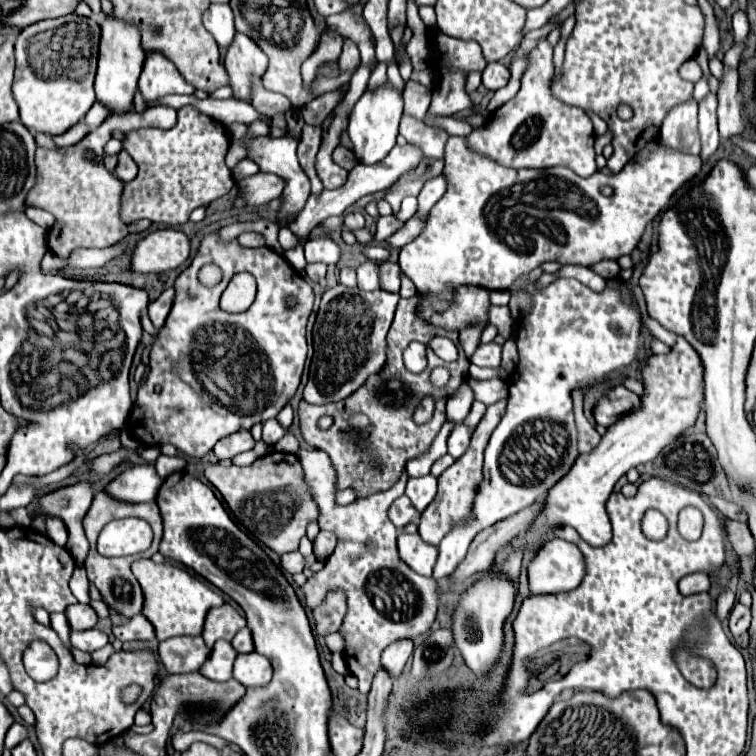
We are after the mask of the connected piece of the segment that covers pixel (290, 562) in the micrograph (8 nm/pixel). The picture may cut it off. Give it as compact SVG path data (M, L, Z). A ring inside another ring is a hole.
M289 552L281 556L281 568L289 574L299 574L305 568L305 558L301 556L301 552Z

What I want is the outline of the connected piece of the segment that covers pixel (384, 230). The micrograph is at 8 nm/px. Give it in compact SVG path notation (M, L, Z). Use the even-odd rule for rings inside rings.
M381 216L377 220L377 232L375 232L375 244L383 244L393 232L397 232L403 224L399 224L393 216Z

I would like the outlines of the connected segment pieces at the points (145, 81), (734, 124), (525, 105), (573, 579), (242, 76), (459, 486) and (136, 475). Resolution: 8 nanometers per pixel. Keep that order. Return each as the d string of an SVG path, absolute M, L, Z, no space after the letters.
M147 54L139 78L139 92L147 102L155 102L169 94L193 94L195 88L183 80L175 64L165 56Z
M725 68L721 86L719 86L719 108L717 108L717 116L719 116L719 136L721 136L721 144L729 142L731 136L741 134L745 130L743 118L741 118L741 106L737 100L737 90L739 90L739 76L737 70L729 70Z
M539 40L537 48L529 52L529 68L521 78L521 90L517 96L495 110L487 124L473 130L467 140L471 148L511 168L551 168L561 164L575 170L579 176L591 176L597 172L591 118L585 110L553 98L549 90L551 76L553 46L547 40Z
M551 538L529 564L531 594L569 592L585 576L585 558L581 550L561 538Z
M245 34L235 36L225 56L225 68L229 74L229 86L237 100L251 100L251 84L255 76L263 76L267 70L267 56Z
M499 400L497 404L491 404L487 408L487 414L483 416L483 420L479 422L479 426L473 432L469 450L439 476L439 492L437 492L435 500L423 510L421 522L419 522L419 534L425 542L439 546L439 542L445 538L445 534L451 532L451 526L455 526L455 522L465 522L471 516L475 490L479 490L479 482L483 482L483 452L485 452L491 432L503 418L505 408L507 408L507 400Z
M131 466L105 486L105 494L127 504L151 502L157 498L161 484L163 480L157 476L155 466Z

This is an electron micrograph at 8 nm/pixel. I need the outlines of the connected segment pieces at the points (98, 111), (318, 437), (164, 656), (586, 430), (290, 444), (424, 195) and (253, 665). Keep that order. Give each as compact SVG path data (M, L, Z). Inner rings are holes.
M95 102L95 106L91 108L91 112L87 112L87 118L83 118L83 122L85 122L89 128L95 128L95 126L99 126L107 116L109 116L109 110L107 110L101 102Z
M413 296L409 300L399 300L397 312L395 312L395 320L391 324L391 330L387 334L387 364L381 370L381 374L369 376L367 382L347 398L335 404L323 404L323 406L315 406L309 404L305 400L301 400L299 404L299 420L301 420L301 434L305 438L307 444L311 444L313 448L319 448L323 452L327 452L337 468L337 488L355 488L357 496L369 496L375 492L383 492L389 490L397 480L399 474L403 474L405 466L409 460L425 454L425 450L431 446L431 442L435 440L435 436L439 434L443 422L447 420L445 414L445 402L447 398L459 388L459 384L465 380L467 376L467 368L469 368L469 360L465 356L465 352L459 346L459 336L455 330L443 330L437 326L431 326L429 322L423 322L423 318L419 316L419 296ZM433 336L447 336L451 338L457 348L459 348L459 358L455 362L451 362L447 368L451 372L451 380L445 388L435 388L429 382L429 372L435 366L443 366L445 362L441 358L437 358L433 354L433 350L427 346L429 340ZM419 340L421 344L427 346L427 368L421 374L413 374L403 366L403 348L409 346L409 342ZM425 396L433 396L435 398L435 412L433 418L425 424L415 424L413 414L415 408L419 406L419 402ZM327 414L333 416L333 426L329 430L319 430L317 428L317 420ZM353 414L365 414L369 418L369 438L363 438L361 435L354 435L354 431L350 430L349 418Z
M179 636L159 644L159 658L169 674L197 672L209 658L209 648L201 636Z
M581 406L581 412L579 414L575 410L575 422L577 422L577 428L579 428L579 452L581 454L589 454L601 442L601 436L597 434L597 430L583 416L583 406Z
M287 430L287 432L285 432L285 436L275 444L275 450L297 454L297 452L299 452L299 440L295 438L295 434L293 434L291 430Z
M439 174L439 176L431 178L431 182L427 182L423 186L421 194L417 196L417 200L419 200L419 210L417 212L421 216L425 216L433 208L433 204L445 194L445 190L447 190L447 176L445 174Z
M251 652L239 654L233 668L233 678L239 680L243 686L265 686L273 676L273 666L269 658Z

